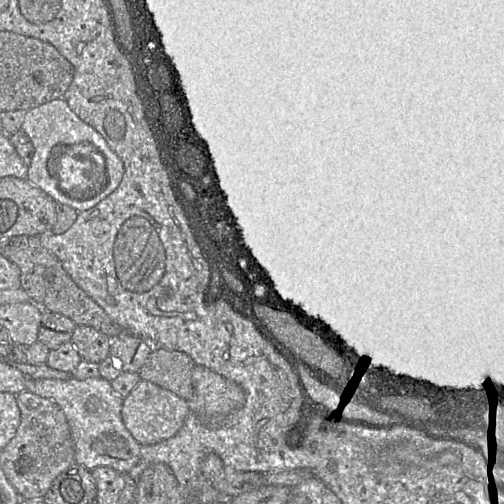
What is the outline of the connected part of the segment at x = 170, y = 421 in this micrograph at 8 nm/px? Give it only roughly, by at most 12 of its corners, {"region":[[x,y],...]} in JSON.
{"region":[[140,380],[123,400],[126,429],[141,445],[173,437],[188,401]]}

